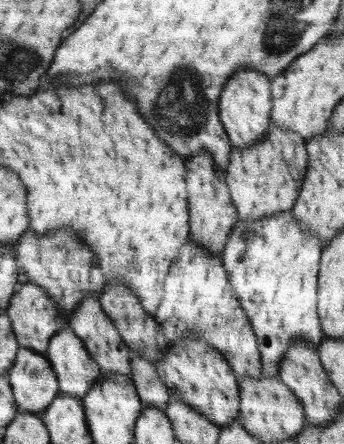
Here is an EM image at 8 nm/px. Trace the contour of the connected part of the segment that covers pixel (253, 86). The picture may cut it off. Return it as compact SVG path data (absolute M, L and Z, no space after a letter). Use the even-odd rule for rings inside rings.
M239 69L225 81L218 100L218 115L232 148L247 150L257 146L257 142L266 137L271 111L272 88L266 74L251 69Z

